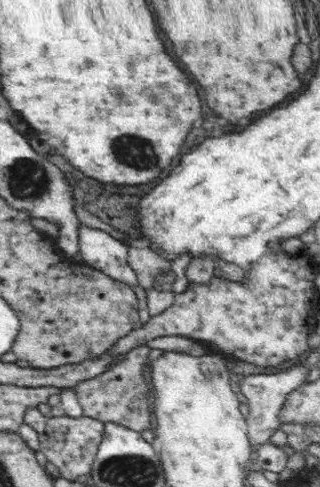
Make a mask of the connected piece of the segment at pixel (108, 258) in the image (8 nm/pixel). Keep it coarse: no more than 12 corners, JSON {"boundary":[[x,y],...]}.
{"boundary":[[81,226],[85,264],[135,292],[139,318],[152,318],[148,293],[129,265],[128,247],[109,233]]}

